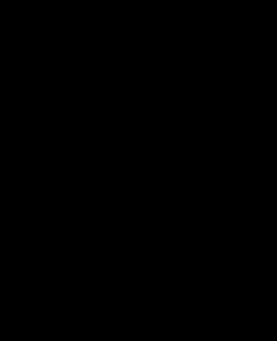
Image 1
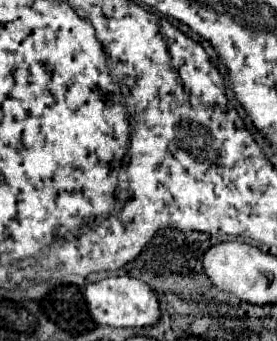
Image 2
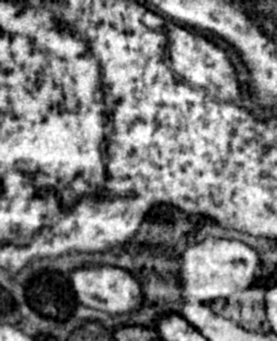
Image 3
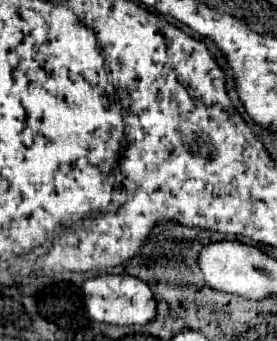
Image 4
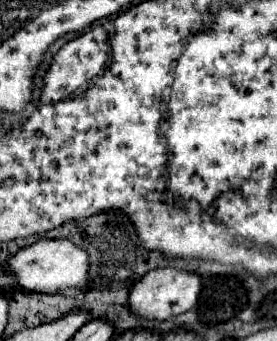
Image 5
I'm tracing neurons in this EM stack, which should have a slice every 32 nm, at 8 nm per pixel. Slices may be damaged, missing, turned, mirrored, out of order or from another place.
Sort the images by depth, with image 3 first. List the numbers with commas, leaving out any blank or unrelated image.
3, 5, 4, 2

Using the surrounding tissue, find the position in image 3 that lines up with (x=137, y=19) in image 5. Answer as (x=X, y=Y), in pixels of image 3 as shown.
(x=139, y=19)

